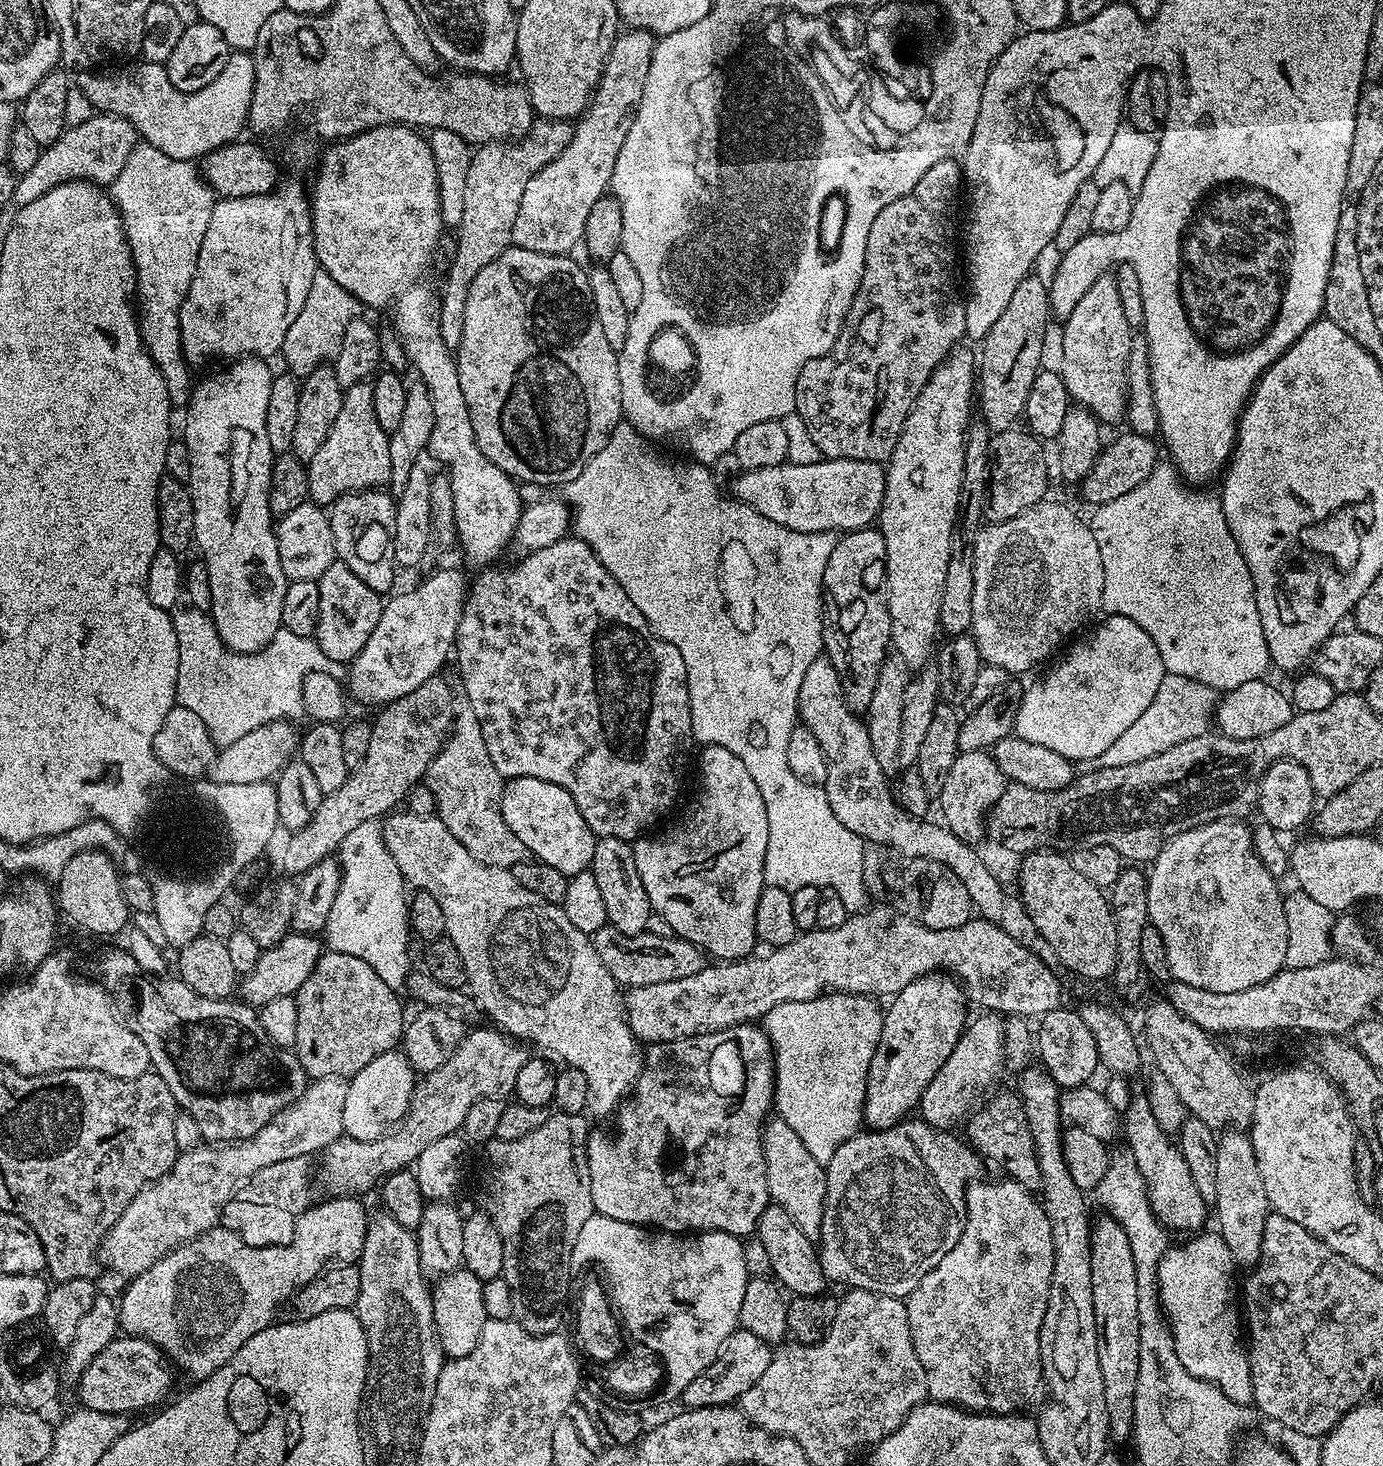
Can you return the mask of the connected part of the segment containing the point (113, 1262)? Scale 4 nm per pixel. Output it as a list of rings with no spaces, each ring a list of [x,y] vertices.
[[[328,1076],[324,1080],[313,1079],[305,1087],[304,1093],[292,1104],[287,1104],[280,1112],[272,1117],[272,1121],[259,1128],[247,1140],[224,1142],[217,1146],[212,1142],[204,1142],[199,1147],[188,1151],[181,1151],[177,1155],[174,1166],[160,1180],[154,1180],[122,1210],[122,1214],[110,1230],[104,1233],[104,1239],[98,1253],[99,1259],[104,1260],[120,1276],[135,1278],[141,1276],[154,1262],[162,1259],[167,1252],[172,1251],[180,1244],[187,1244],[189,1240],[196,1239],[202,1233],[217,1227],[220,1212],[228,1200],[233,1199],[236,1183],[247,1181],[255,1175],[260,1168],[280,1163],[284,1159],[295,1156],[311,1157],[311,1152],[323,1153],[340,1136],[344,1135],[342,1110],[346,1106],[347,1083],[339,1076]]]

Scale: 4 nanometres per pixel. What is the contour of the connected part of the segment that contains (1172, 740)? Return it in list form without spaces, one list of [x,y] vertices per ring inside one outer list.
[[[1166,674],[1158,686],[1158,694],[1138,714],[1138,718],[1108,748],[1107,763],[1111,766],[1126,766],[1130,762],[1142,762],[1142,758],[1150,758],[1162,750],[1170,750],[1170,746],[1180,744],[1195,736],[1201,736],[1209,731],[1208,726],[1218,707],[1217,689],[1211,688],[1188,676],[1173,676]]]

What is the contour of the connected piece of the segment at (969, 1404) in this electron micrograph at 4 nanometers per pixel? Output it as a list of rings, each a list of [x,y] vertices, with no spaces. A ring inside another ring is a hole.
[[[1012,1182],[1012,1183],[1009,1183],[1009,1185],[1010,1185],[1010,1186],[1009,1186],[1009,1188],[999,1188],[999,1186],[998,1186],[998,1185],[996,1185],[996,1184],[972,1184],[972,1185],[971,1185],[971,1184],[970,1184],[970,1183],[969,1183],[969,1184],[968,1184],[968,1185],[967,1185],[967,1188],[966,1188],[966,1215],[967,1215],[967,1216],[968,1216],[968,1217],[969,1217],[969,1218],[970,1218],[970,1219],[971,1219],[971,1220],[972,1220],[972,1224],[970,1224],[970,1228],[972,1228],[972,1234],[966,1234],[966,1238],[963,1238],[963,1239],[964,1239],[964,1242],[962,1242],[962,1246],[958,1246],[958,1245],[956,1245],[956,1244],[955,1244],[955,1245],[954,1245],[954,1246],[953,1246],[953,1247],[952,1247],[952,1249],[951,1249],[951,1250],[949,1250],[949,1251],[948,1251],[948,1252],[947,1252],[947,1253],[946,1253],[946,1254],[945,1254],[945,1256],[942,1256],[942,1257],[939,1257],[939,1259],[937,1259],[937,1260],[936,1260],[936,1261],[935,1261],[935,1264],[934,1264],[934,1266],[933,1266],[933,1267],[931,1267],[931,1268],[929,1268],[929,1269],[928,1269],[928,1272],[927,1272],[927,1274],[925,1274],[925,1275],[924,1275],[924,1276],[921,1276],[921,1277],[920,1277],[920,1279],[919,1279],[919,1281],[918,1281],[918,1283],[917,1283],[917,1284],[916,1284],[916,1285],[915,1285],[915,1287],[913,1287],[913,1288],[912,1288],[912,1289],[911,1289],[911,1292],[910,1292],[910,1295],[912,1295],[912,1297],[910,1297],[910,1298],[909,1298],[909,1297],[907,1297],[907,1300],[906,1300],[906,1307],[907,1307],[907,1310],[908,1310],[908,1325],[909,1325],[909,1326],[910,1326],[910,1330],[911,1330],[911,1331],[912,1331],[912,1341],[913,1341],[913,1342],[914,1342],[914,1350],[915,1350],[915,1351],[916,1351],[916,1353],[917,1353],[917,1354],[918,1354],[918,1362],[922,1362],[922,1366],[923,1366],[923,1367],[924,1367],[924,1372],[925,1372],[925,1374],[926,1374],[926,1375],[927,1375],[927,1376],[928,1376],[928,1396],[929,1396],[929,1397],[931,1397],[931,1399],[932,1399],[932,1400],[933,1400],[933,1401],[936,1401],[936,1402],[943,1402],[943,1403],[945,1403],[945,1404],[954,1404],[954,1405],[957,1405],[957,1406],[959,1406],[959,1407],[961,1407],[961,1408],[963,1408],[963,1409],[965,1409],[965,1410],[987,1410],[987,1411],[988,1411],[988,1412],[989,1412],[989,1413],[992,1413],[992,1414],[1008,1414],[1008,1413],[1011,1413],[1011,1412],[1012,1412],[1012,1411],[1013,1411],[1013,1410],[1016,1410],[1016,1409],[1019,1409],[1019,1408],[1016,1408],[1016,1407],[1018,1407],[1018,1406],[1019,1406],[1019,1404],[1020,1404],[1020,1403],[1022,1403],[1022,1402],[1023,1402],[1023,1400],[1024,1400],[1024,1399],[1026,1399],[1026,1398],[1027,1398],[1027,1396],[1032,1396],[1032,1395],[1034,1395],[1034,1394],[1035,1394],[1035,1392],[1036,1392],[1036,1387],[1037,1387],[1037,1388],[1038,1388],[1038,1389],[1039,1389],[1039,1388],[1040,1388],[1040,1387],[1041,1387],[1041,1384],[1042,1384],[1042,1373],[1041,1373],[1041,1370],[1040,1370],[1040,1327],[1041,1327],[1041,1326],[1042,1326],[1042,1318],[1043,1318],[1043,1317],[1044,1317],[1044,1315],[1045,1315],[1045,1314],[1046,1314],[1046,1298],[1047,1298],[1047,1297],[1048,1297],[1048,1295],[1049,1295],[1049,1294],[1050,1294],[1050,1274],[1051,1274],[1051,1273],[1052,1273],[1052,1271],[1053,1271],[1053,1270],[1054,1270],[1054,1246],[1053,1246],[1053,1245],[1052,1245],[1052,1227],[1051,1227],[1051,1226],[1050,1226],[1050,1222],[1049,1222],[1049,1221],[1048,1221],[1048,1216],[1047,1216],[1047,1215],[1046,1215],[1046,1214],[1045,1214],[1045,1212],[1044,1212],[1044,1210],[1043,1210],[1043,1207],[1041,1207],[1041,1205],[1040,1205],[1040,1204],[1039,1204],[1039,1203],[1037,1203],[1037,1201],[1036,1201],[1036,1204],[1035,1204],[1035,1202],[1034,1202],[1034,1201],[1032,1201],[1032,1200],[1031,1200],[1031,1198],[1030,1198],[1030,1197],[1028,1197],[1028,1196],[1031,1196],[1031,1195],[1030,1195],[1030,1192],[1029,1192],[1029,1189],[1027,1189],[1027,1188],[1021,1188],[1021,1187],[1020,1187],[1020,1185],[1019,1185],[1019,1184],[1017,1184],[1017,1183],[1015,1183],[1015,1182]],[[984,1220],[988,1220],[988,1224],[990,1224],[990,1228],[992,1228],[992,1224],[994,1224],[994,1220],[996,1220],[996,1224],[1002,1224],[1002,1228],[1000,1228],[1000,1232],[998,1232],[998,1236],[996,1236],[996,1242],[994,1242],[994,1244],[988,1244],[988,1250],[984,1250],[984,1254],[982,1254],[982,1252],[980,1252],[980,1262],[976,1262],[976,1264],[970,1264],[970,1262],[972,1262],[972,1260],[970,1260],[970,1258],[974,1258],[974,1254],[978,1254],[978,1242],[974,1242],[974,1240],[978,1240],[978,1234],[980,1234],[980,1238],[982,1238],[982,1230],[980,1230],[980,1228],[982,1228],[982,1224],[984,1224]]]

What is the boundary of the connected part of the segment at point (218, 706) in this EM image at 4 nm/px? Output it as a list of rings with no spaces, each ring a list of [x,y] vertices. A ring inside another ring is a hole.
[[[195,606],[187,607],[171,613],[180,647],[176,699],[179,707],[194,710],[194,714],[206,722],[208,733],[217,745],[233,743],[250,730],[281,718],[290,718],[286,716],[292,716],[296,711],[299,713],[304,702],[302,686],[307,673],[329,672],[337,678],[345,675],[345,665],[336,660],[328,659],[324,664],[316,664],[316,656],[324,656],[316,644],[313,648],[304,648],[304,652],[296,652],[304,671],[296,672],[296,676],[292,676],[296,656],[288,660],[288,648],[276,648],[273,641],[258,652],[234,652],[216,632],[216,625],[207,611]]]

